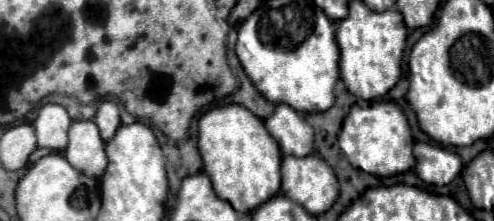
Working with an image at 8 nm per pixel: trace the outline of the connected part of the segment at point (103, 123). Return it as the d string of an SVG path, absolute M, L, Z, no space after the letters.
M102 101L96 115L94 115L94 123L100 129L100 135L104 141L108 141L114 131L120 127L120 115L118 115L118 105L114 101Z

